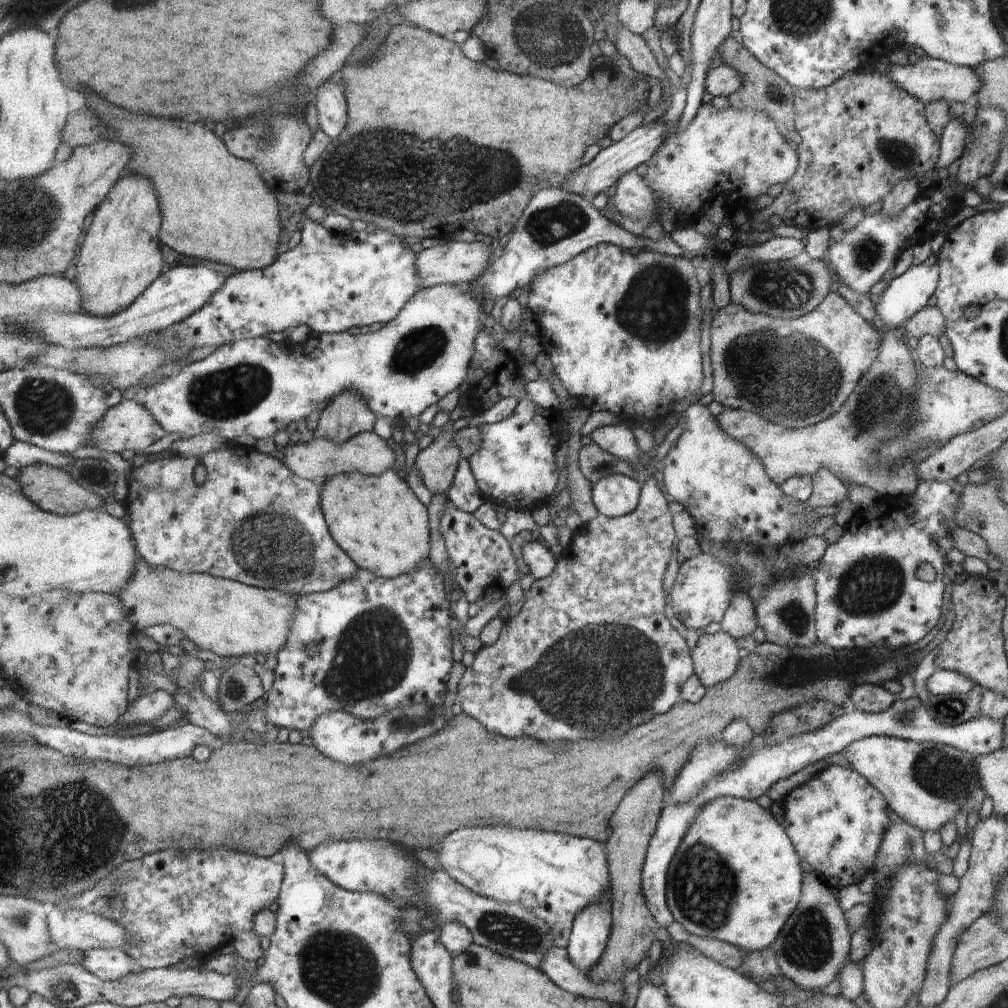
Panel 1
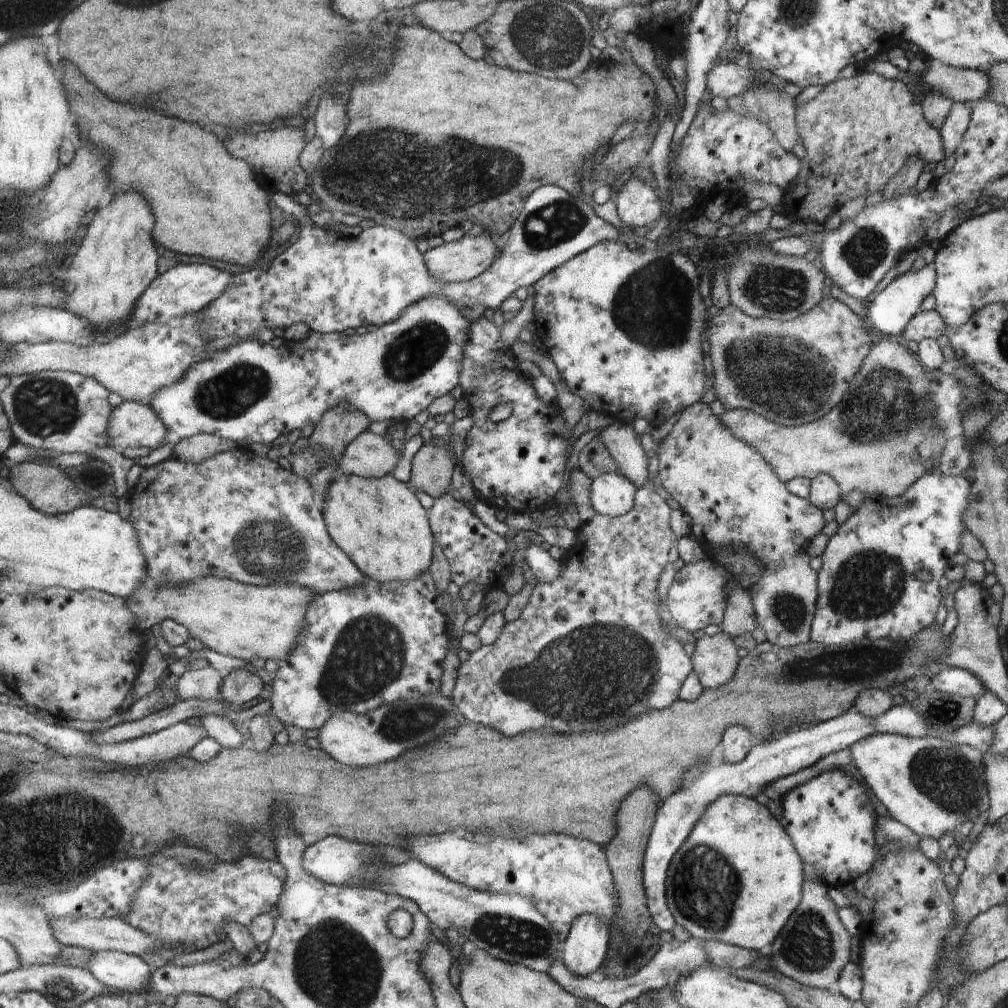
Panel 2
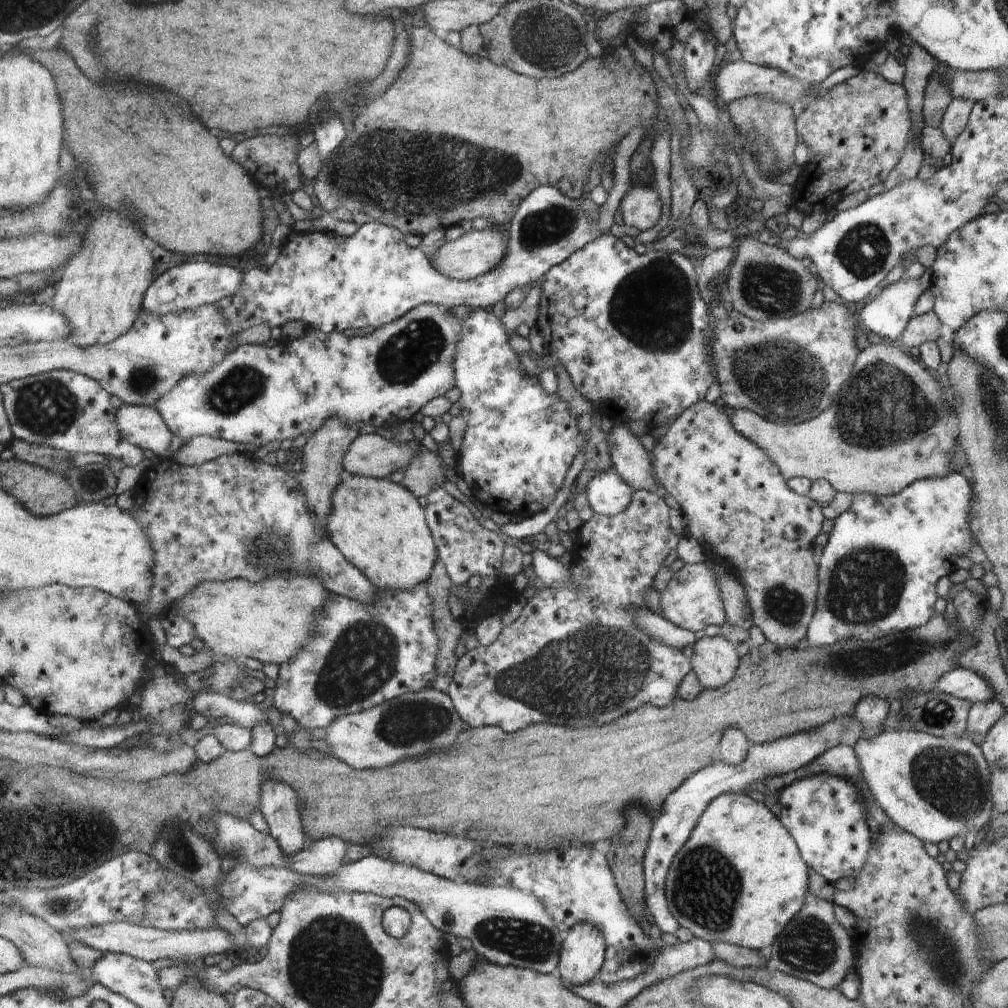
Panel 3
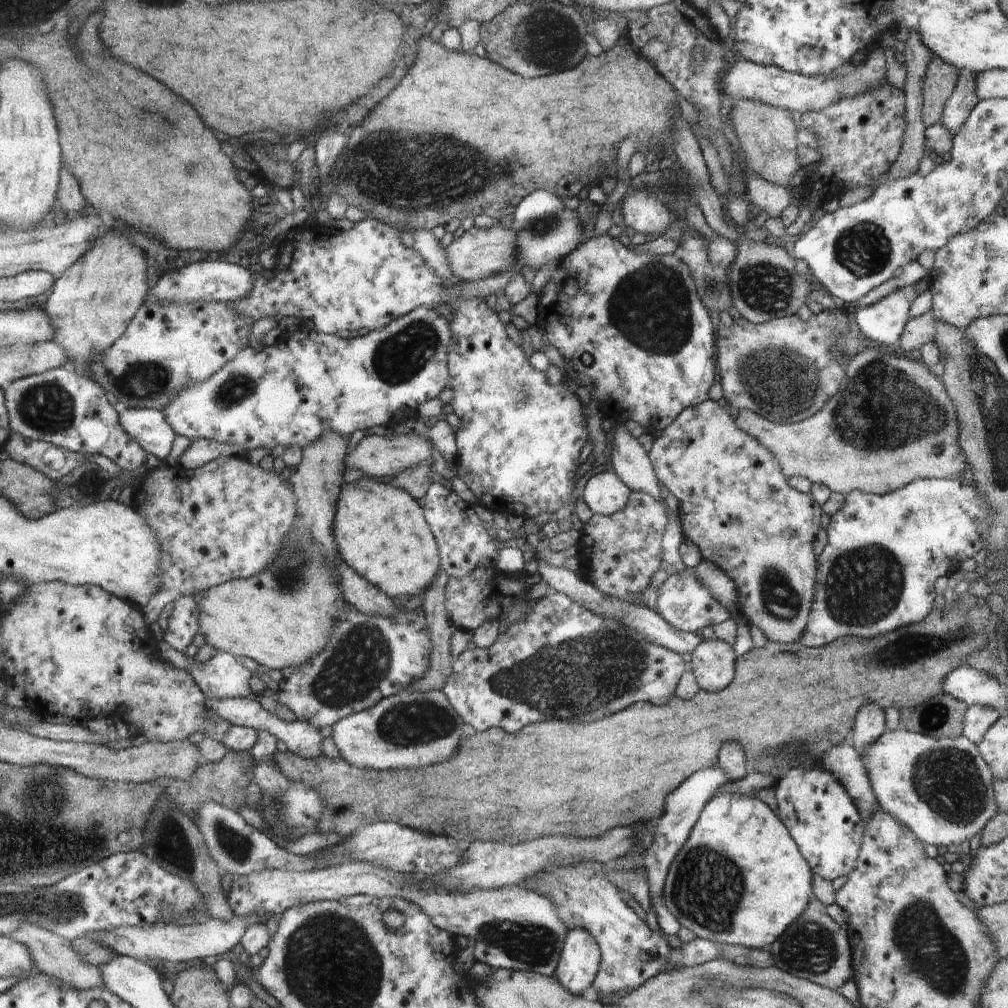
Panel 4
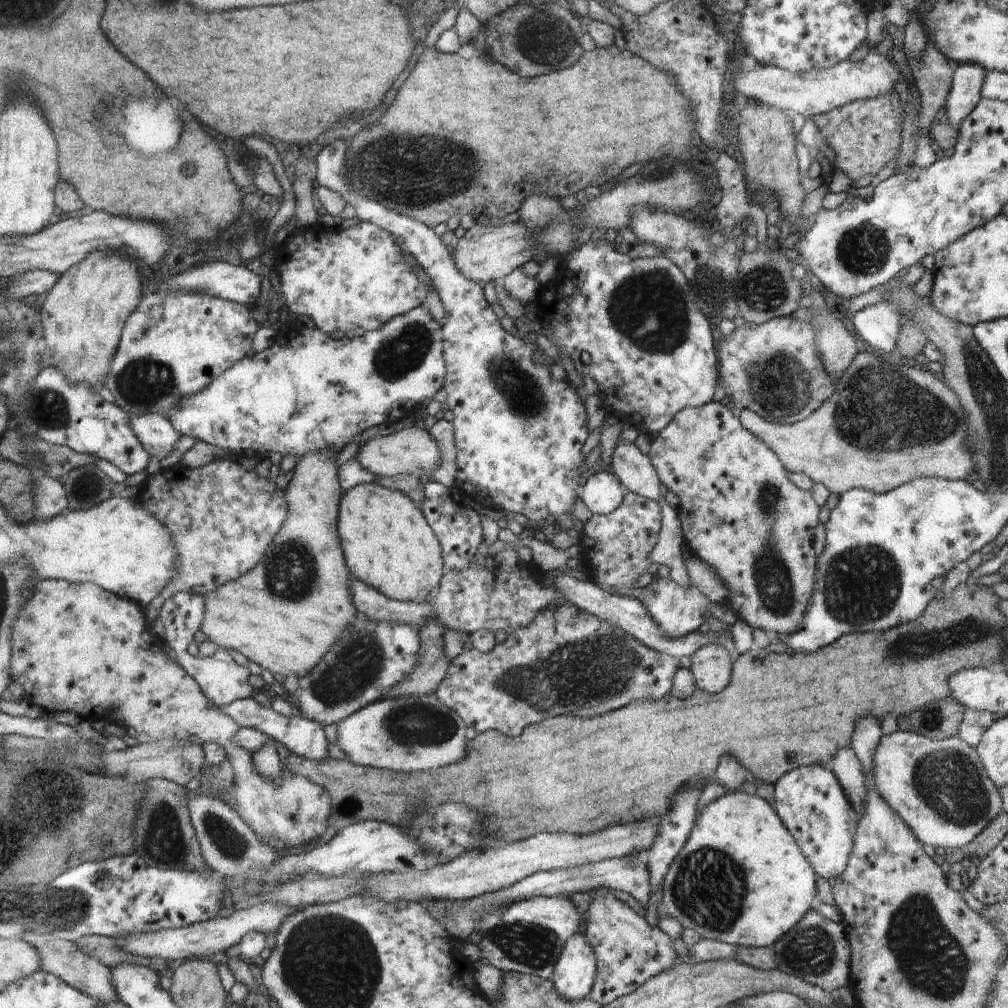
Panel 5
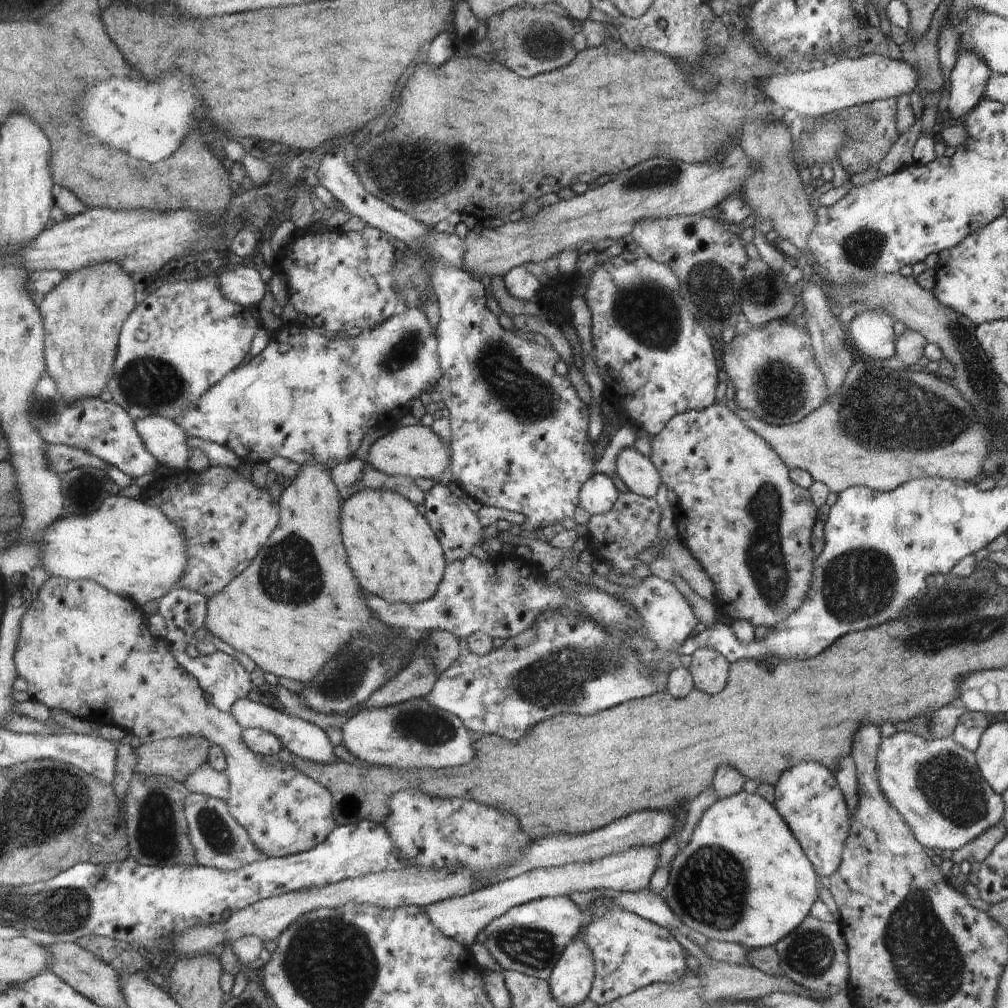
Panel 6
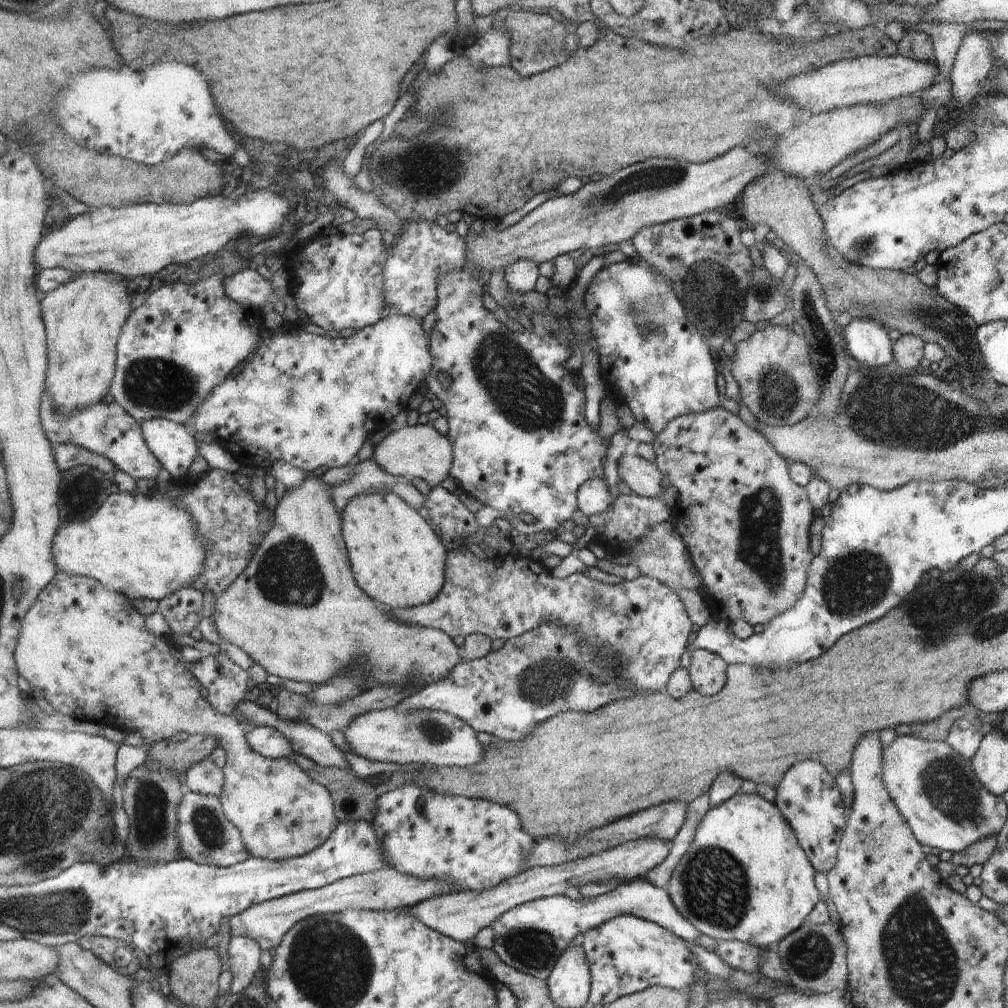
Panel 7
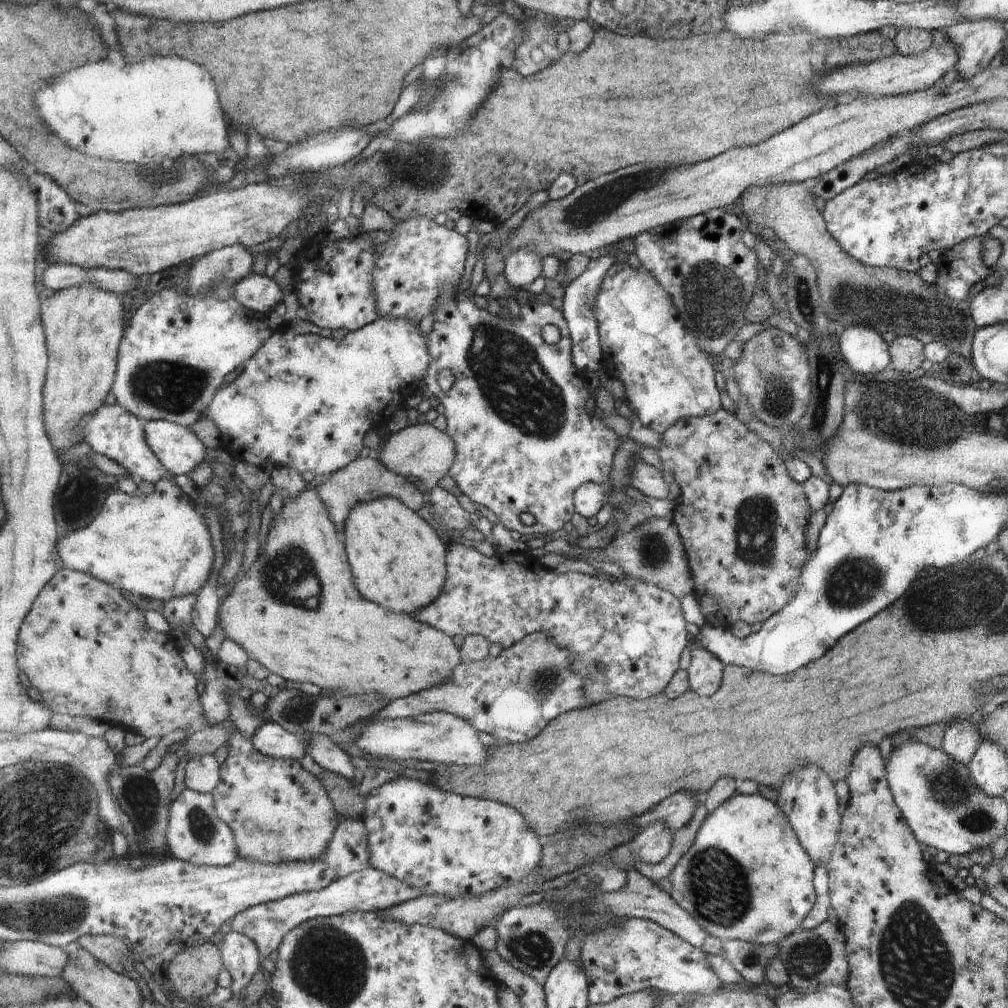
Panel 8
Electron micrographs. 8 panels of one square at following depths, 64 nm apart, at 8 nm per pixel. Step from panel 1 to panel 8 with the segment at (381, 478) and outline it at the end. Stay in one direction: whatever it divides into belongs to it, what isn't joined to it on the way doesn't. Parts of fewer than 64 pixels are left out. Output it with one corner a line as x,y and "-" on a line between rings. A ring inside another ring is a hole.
383,496
354,505
342,532
345,536
355,585
360,586
360,590
364,590
364,598
394,612
416,615
420,609
426,609
441,596
442,586
446,586
444,580
447,580
447,562
444,562
446,548
436,536
436,532
418,516
417,512
412,512
411,507
406,506
400,499

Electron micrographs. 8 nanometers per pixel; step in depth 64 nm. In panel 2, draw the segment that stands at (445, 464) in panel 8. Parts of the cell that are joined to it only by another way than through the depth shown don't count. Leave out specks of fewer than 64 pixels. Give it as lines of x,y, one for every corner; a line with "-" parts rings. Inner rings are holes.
369,430
360,433
338,460
339,473
382,478
392,473
400,457
382,435

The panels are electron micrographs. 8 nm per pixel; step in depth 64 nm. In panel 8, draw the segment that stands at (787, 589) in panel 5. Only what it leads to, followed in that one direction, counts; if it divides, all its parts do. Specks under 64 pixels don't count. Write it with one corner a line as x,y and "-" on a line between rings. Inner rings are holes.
725,409
710,416
680,419
666,433
662,434
662,442
660,442
658,454
660,460
662,460
662,468
666,468
668,472
672,472
672,476
674,476
674,480
676,480
676,484
678,484
681,490
678,504
674,508
672,521
678,529
686,551
688,568
695,580
693,592
698,600
702,600
703,595
706,598
710,598
712,604
718,608
717,618
725,620
726,626
728,627
739,620
747,622
749,625
754,624
754,622
766,622
770,620
774,614
786,608
794,600
796,585
799,584
799,576
802,572
804,562
807,562
808,557
811,556
811,554
808,554
808,550
806,550
806,540
804,540
804,532
806,530
806,524
808,524
811,505
806,499
803,486
800,486
800,483
797,483
795,479
788,476
788,472
784,468
784,462
780,460
780,456
772,450
772,446
767,441
762,440
761,437
758,438
754,431
750,430
735,415
730,414
730,411
726,411

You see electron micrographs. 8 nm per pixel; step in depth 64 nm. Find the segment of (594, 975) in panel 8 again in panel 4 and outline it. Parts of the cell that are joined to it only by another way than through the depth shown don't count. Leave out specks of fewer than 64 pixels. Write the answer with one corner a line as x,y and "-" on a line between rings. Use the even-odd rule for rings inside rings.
590,857
574,859
535,872
535,876
528,877
522,885
551,899
570,930
580,927
591,931
600,948
604,949
602,968
594,986
600,1002
628,994
666,969
672,952
670,942
662,932
652,931
622,901
617,886
603,871
603,863

